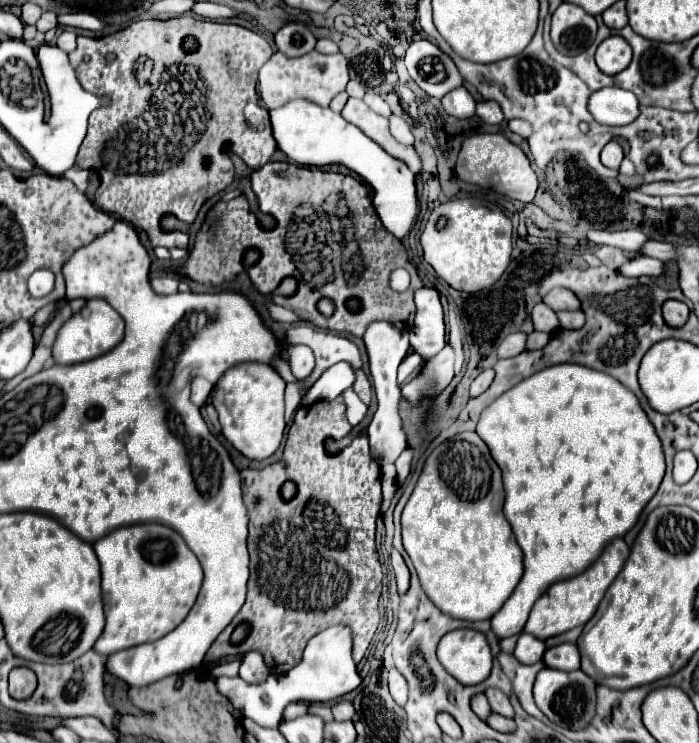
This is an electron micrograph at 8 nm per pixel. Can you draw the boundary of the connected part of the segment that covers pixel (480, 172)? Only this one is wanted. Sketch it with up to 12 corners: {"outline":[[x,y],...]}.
{"outline":[[505,135],[463,139],[461,181],[529,203],[539,187]]}

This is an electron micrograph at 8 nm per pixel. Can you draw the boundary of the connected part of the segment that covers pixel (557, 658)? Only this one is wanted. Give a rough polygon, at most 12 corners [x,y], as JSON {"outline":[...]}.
{"outline":[[575,643],[545,651],[543,663],[551,669],[579,669]]}

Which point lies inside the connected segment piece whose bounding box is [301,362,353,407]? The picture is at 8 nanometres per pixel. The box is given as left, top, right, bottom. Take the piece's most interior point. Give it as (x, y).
(336, 379)

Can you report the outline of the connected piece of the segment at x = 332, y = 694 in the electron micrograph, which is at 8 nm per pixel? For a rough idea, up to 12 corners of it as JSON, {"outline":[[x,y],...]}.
{"outline":[[351,629],[307,643],[301,663],[259,685],[217,683],[243,717],[279,727],[297,701],[325,703],[359,687]]}

